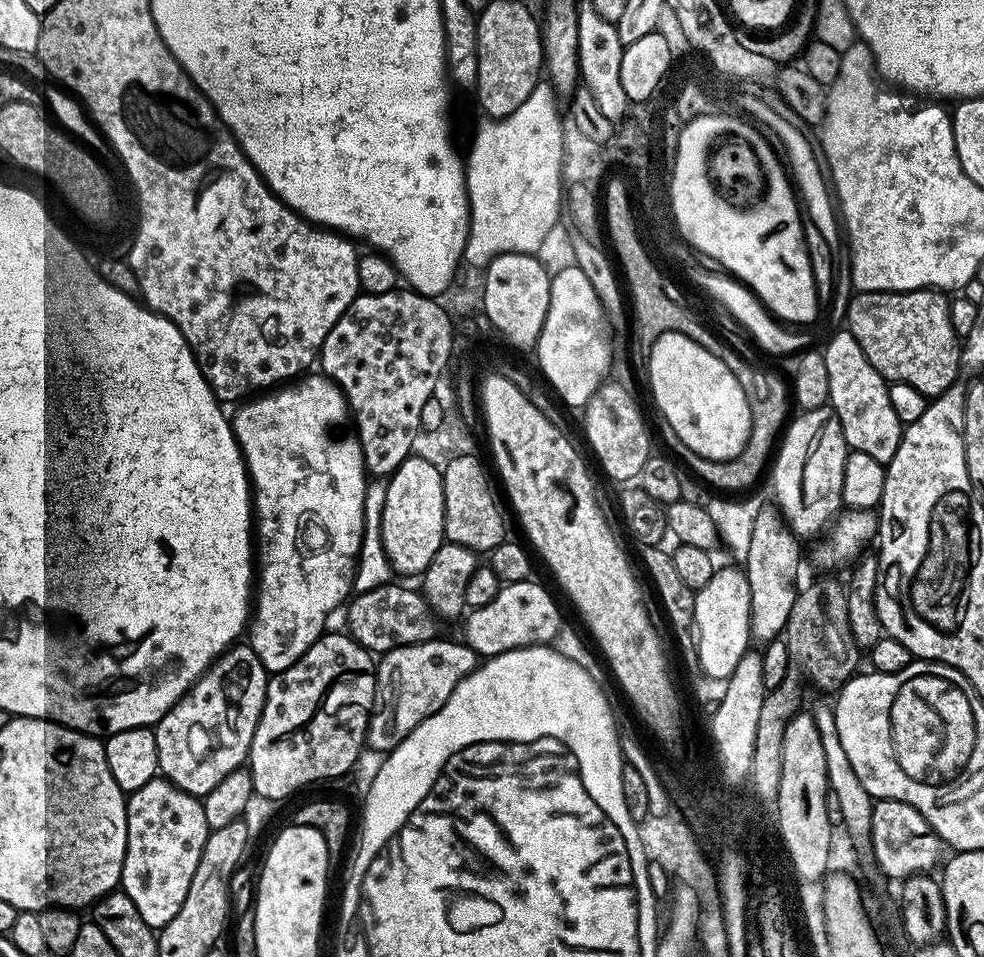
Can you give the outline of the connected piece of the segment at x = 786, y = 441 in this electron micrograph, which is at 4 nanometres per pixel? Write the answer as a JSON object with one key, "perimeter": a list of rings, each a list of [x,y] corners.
{"perimeter":[[[831,407],[809,408],[799,415],[796,421],[793,419],[785,427],[770,464],[772,496],[776,499],[775,507],[793,535],[797,538],[816,538],[841,511],[844,502],[842,470],[846,470],[846,458],[850,449]]]}

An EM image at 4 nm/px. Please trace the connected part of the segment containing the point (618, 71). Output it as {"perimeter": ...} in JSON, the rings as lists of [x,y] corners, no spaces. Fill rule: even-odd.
{"perimeter":[[[591,2],[581,3],[577,7],[576,13],[578,14],[578,66],[583,87],[588,88],[590,94],[594,94],[594,102],[598,102],[598,106],[601,108],[602,114],[606,114],[606,118],[620,122],[628,115],[630,107],[630,102],[626,98],[626,90],[622,90],[622,54],[624,53],[622,38],[618,38],[615,23],[602,18],[602,14],[598,14],[598,10],[594,10]]]}

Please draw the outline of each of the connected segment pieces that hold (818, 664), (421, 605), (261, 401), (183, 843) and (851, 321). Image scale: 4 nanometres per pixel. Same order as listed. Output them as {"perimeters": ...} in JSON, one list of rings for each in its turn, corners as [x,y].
{"perimeters":[[[[816,580],[809,588],[801,587],[796,594],[794,610],[790,610],[788,625],[784,627],[782,636],[788,645],[788,659],[804,671],[804,676],[816,688],[832,688],[838,690],[845,682],[857,675],[861,667],[860,656],[862,649],[854,642],[854,634],[850,630],[846,598],[848,597],[845,585],[836,580]]],[[[389,582],[374,590],[357,592],[351,597],[348,608],[347,635],[373,654],[383,654],[398,646],[410,646],[418,642],[437,639],[438,617],[423,595],[412,588],[403,588],[397,582]]],[[[312,374],[301,375],[295,382],[285,383],[275,390],[265,391],[263,394],[252,398],[257,398],[257,400],[249,399],[247,402],[241,403],[237,407],[241,408],[237,410],[236,416],[234,412],[231,417],[236,441],[240,447],[240,452],[244,455],[244,465],[248,467],[248,479],[252,482],[254,560],[258,565],[258,583],[254,588],[254,611],[251,613],[250,623],[246,629],[246,640],[254,650],[254,654],[258,654],[264,669],[270,674],[294,666],[294,662],[302,654],[306,654],[306,650],[310,650],[310,646],[314,646],[316,639],[325,635],[324,619],[340,603],[343,605],[352,592],[352,579],[356,576],[356,557],[360,555],[360,543],[364,533],[364,492],[368,488],[370,480],[366,475],[360,441],[356,439],[355,431],[350,430],[348,399],[344,397],[341,388],[334,381],[329,380],[327,376],[323,374],[308,375]]],[[[163,778],[146,782],[142,790],[130,793],[127,802],[126,858],[122,862],[120,888],[134,902],[143,921],[150,928],[159,930],[166,926],[166,922],[170,922],[170,918],[174,918],[174,914],[178,914],[178,910],[182,910],[182,902],[186,902],[190,882],[194,879],[194,870],[198,870],[198,861],[202,859],[202,850],[210,831],[206,822],[206,810],[201,797],[186,794]]],[[[919,288],[909,292],[856,292],[847,304],[846,330],[858,338],[862,354],[894,384],[914,386],[923,396],[943,394],[961,375],[961,337],[950,326],[950,300],[943,291]]]]}

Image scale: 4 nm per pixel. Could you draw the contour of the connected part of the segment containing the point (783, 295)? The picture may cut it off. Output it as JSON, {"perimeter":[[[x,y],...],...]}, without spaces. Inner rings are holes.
{"perimeter":[[[735,114],[697,118],[696,124],[678,141],[672,193],[677,199],[678,224],[687,236],[692,236],[697,253],[721,264],[720,268],[752,291],[776,320],[792,326],[806,326],[802,324],[815,318],[818,289],[804,241],[802,208],[773,141],[755,123]]]}

